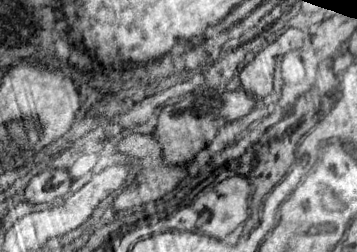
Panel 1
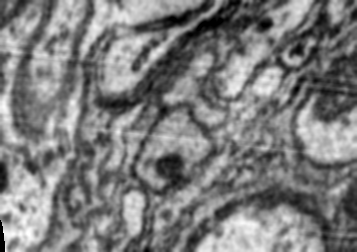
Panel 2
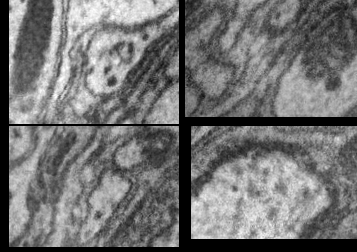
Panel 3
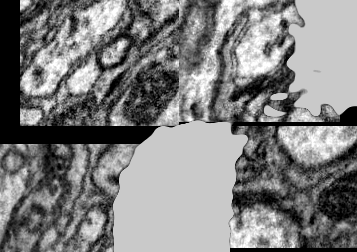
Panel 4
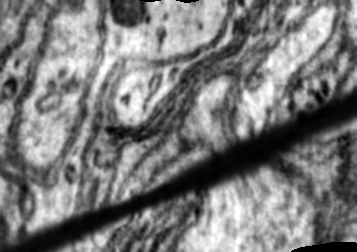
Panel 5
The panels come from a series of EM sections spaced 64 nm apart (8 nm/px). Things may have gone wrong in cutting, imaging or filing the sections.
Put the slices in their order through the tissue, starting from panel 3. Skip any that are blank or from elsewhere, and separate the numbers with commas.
3, 1, 5, 2, 4

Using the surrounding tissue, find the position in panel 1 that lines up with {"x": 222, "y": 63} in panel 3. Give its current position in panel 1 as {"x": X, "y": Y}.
{"x": 109, "y": 163}

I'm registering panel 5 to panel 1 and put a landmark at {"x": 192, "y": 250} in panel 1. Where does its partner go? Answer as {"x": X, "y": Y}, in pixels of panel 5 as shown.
{"x": 162, "y": 45}

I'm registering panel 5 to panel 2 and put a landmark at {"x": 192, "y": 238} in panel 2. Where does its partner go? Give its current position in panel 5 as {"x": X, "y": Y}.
{"x": 177, "y": 231}

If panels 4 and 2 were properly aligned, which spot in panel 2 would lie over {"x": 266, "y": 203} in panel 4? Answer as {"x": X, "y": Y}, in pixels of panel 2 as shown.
{"x": 280, "y": 213}

